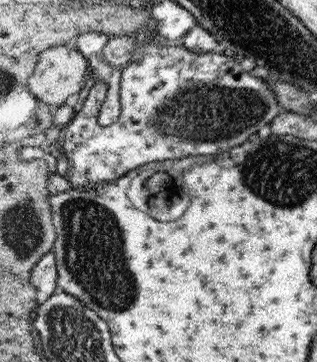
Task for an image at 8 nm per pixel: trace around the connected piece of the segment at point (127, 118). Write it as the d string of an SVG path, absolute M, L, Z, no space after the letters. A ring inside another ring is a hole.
M184 45L163 47L160 53L146 55L144 59L132 62L132 64L124 66L124 76L122 76L122 104L123 112L121 119L110 126L86 126L86 106L82 112L78 111L78 116L70 120L66 126L66 142L64 142L64 148L66 148L66 154L70 160L72 160L72 169L66 176L73 184L73 188L84 188L84 190L90 190L90 188L96 188L98 184L102 182L116 182L123 176L126 176L128 172L144 166L144 164L150 164L154 162L171 161L181 159L190 155L202 155L204 157L208 155L218 155L220 152L229 150L232 147L238 147L240 144L245 143L249 138L256 136L258 130L265 124L269 124L272 119L276 118L278 114L282 112L282 106L278 102L278 98L274 96L272 88L267 84L266 77L260 72L247 72L240 66L240 61L232 56L224 54L221 50L217 50L212 53L196 54L190 52L190 49L184 48Z

